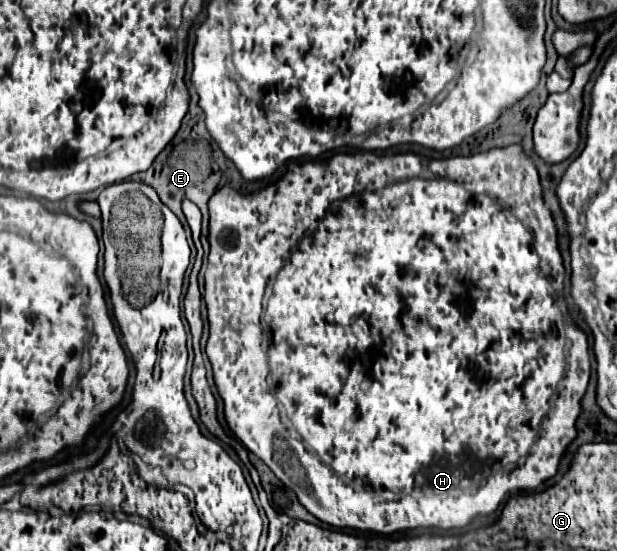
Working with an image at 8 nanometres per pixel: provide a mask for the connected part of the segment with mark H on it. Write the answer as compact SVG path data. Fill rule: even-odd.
M518 145L494 147L470 157L452 159L424 159L422 155L411 155L409 152L380 155L364 151L336 153L326 161L326 165L318 161L292 162L278 181L260 191L238 193L232 187L222 187L210 197L208 211L210 253L204 293L210 337L206 345L206 355L214 371L216 389L224 401L226 423L230 431L274 471L284 487L296 493L298 501L316 519L338 529L374 531L382 535L422 527L462 529L470 525L478 515L488 515L496 511L502 497L506 497L508 493L534 491L540 483L558 473L560 461L568 445L576 439L580 401L586 393L590 379L589 343L586 333L568 315L566 303L560 309L556 301L556 294L563 297L564 281L556 225L550 209L544 205L542 199L538 169L532 157L526 155ZM287 263L290 271L283 270ZM490 459L502 463L502 467L516 467L510 473L490 469L482 471L480 461L490 463Z

